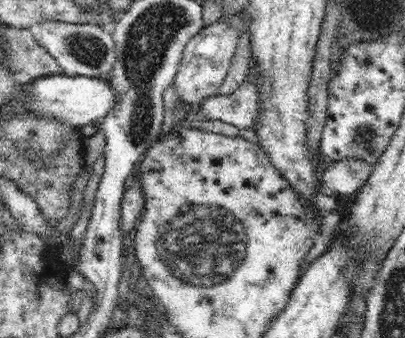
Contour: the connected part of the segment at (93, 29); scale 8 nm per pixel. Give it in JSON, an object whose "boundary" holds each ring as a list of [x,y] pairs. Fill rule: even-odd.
{"boundary":[[[55,19],[39,21],[35,27],[35,37],[41,43],[41,47],[57,59],[57,65],[65,75],[71,77],[103,77],[105,73],[113,71],[115,65],[115,41],[109,29],[99,25],[75,25],[75,23],[63,23]]]}

